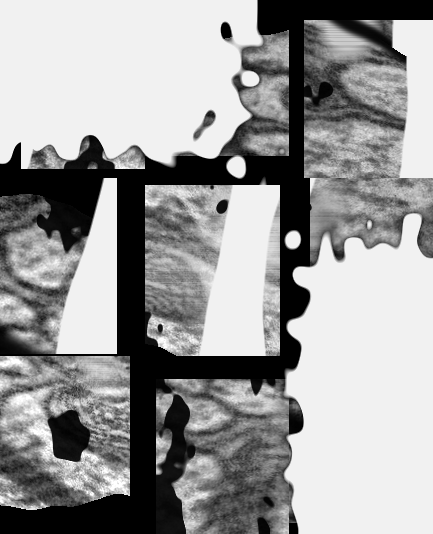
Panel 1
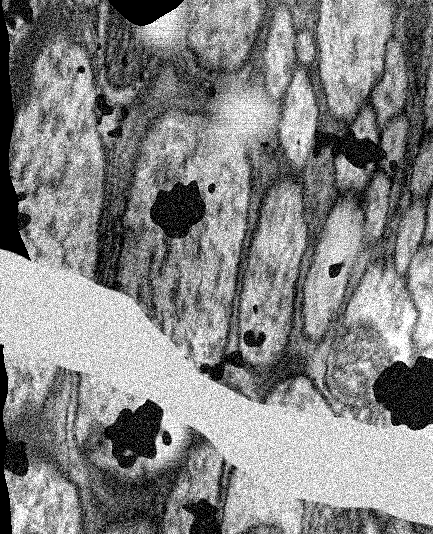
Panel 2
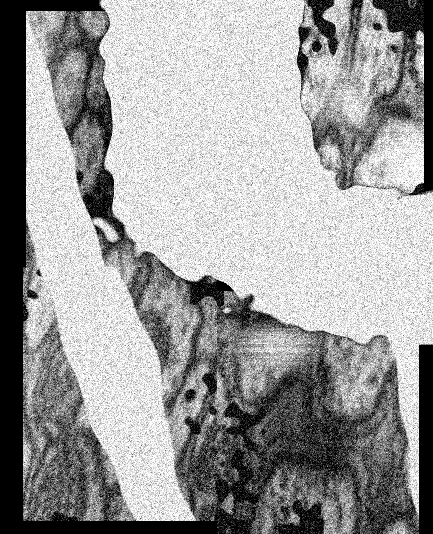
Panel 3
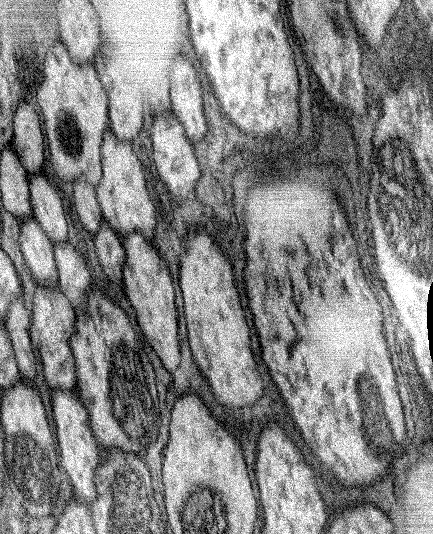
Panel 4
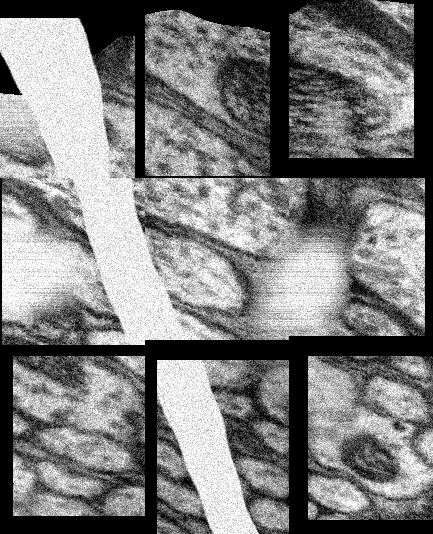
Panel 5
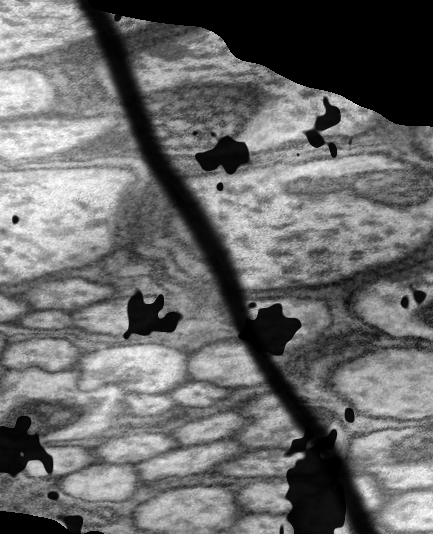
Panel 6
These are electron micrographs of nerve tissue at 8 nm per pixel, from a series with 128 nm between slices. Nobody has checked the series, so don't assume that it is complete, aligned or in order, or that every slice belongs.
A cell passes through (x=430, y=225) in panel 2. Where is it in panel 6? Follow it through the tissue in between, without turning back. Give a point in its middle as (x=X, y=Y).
(x=182, y=462)

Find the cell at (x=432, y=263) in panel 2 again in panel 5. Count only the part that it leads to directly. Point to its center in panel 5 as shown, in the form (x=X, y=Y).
(x=89, y=450)

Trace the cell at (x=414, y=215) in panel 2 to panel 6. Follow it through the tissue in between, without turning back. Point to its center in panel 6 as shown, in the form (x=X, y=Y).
(x=200, y=432)

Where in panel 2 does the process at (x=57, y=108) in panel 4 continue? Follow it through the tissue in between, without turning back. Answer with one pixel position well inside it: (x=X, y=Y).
(x=389, y=98)

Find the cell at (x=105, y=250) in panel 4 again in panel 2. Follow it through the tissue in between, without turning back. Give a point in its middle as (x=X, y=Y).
(x=375, y=200)

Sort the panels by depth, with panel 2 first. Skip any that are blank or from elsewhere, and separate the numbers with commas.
2, 3, 4, 1, 5, 6

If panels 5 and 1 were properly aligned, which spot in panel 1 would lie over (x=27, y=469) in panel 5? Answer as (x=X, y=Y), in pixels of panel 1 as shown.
(x=254, y=100)

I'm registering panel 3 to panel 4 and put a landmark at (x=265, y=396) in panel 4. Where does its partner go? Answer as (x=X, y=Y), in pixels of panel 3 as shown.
(x=338, y=121)

